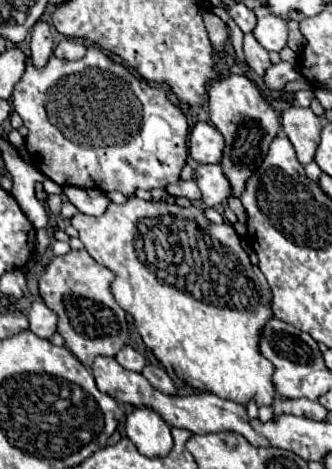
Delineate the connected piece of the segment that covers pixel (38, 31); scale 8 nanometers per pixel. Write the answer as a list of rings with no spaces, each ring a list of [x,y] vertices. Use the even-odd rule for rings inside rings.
[[[37,21],[31,31],[31,59],[37,67],[43,67],[51,53],[53,53],[51,27],[47,21]]]

